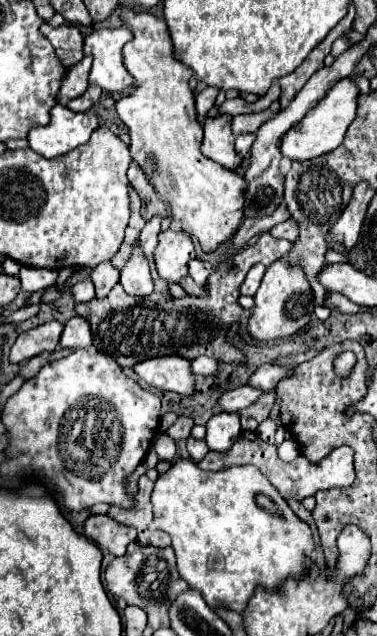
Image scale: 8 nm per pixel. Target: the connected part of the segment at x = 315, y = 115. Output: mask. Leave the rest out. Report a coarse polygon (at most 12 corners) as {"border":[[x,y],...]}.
{"border":[[355,78],[329,94],[283,138],[291,160],[333,152],[355,120]]}

